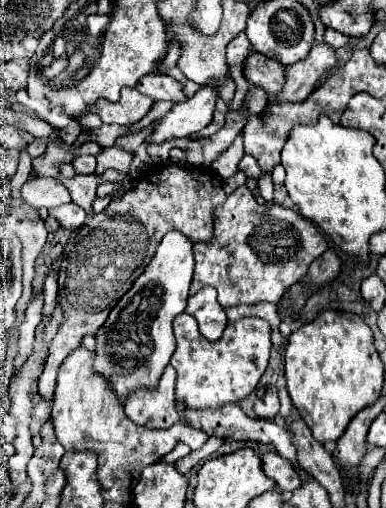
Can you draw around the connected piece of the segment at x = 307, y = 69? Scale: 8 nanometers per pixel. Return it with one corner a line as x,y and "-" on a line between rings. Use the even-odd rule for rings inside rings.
315,44
307,58
291,64
287,68
287,84
277,102
303,102
313,88
319,84
321,76
337,66
337,52
329,44

